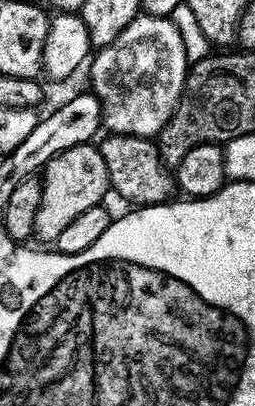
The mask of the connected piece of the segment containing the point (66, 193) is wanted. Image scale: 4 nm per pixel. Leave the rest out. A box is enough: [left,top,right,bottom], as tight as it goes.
[33,143,110,245]

